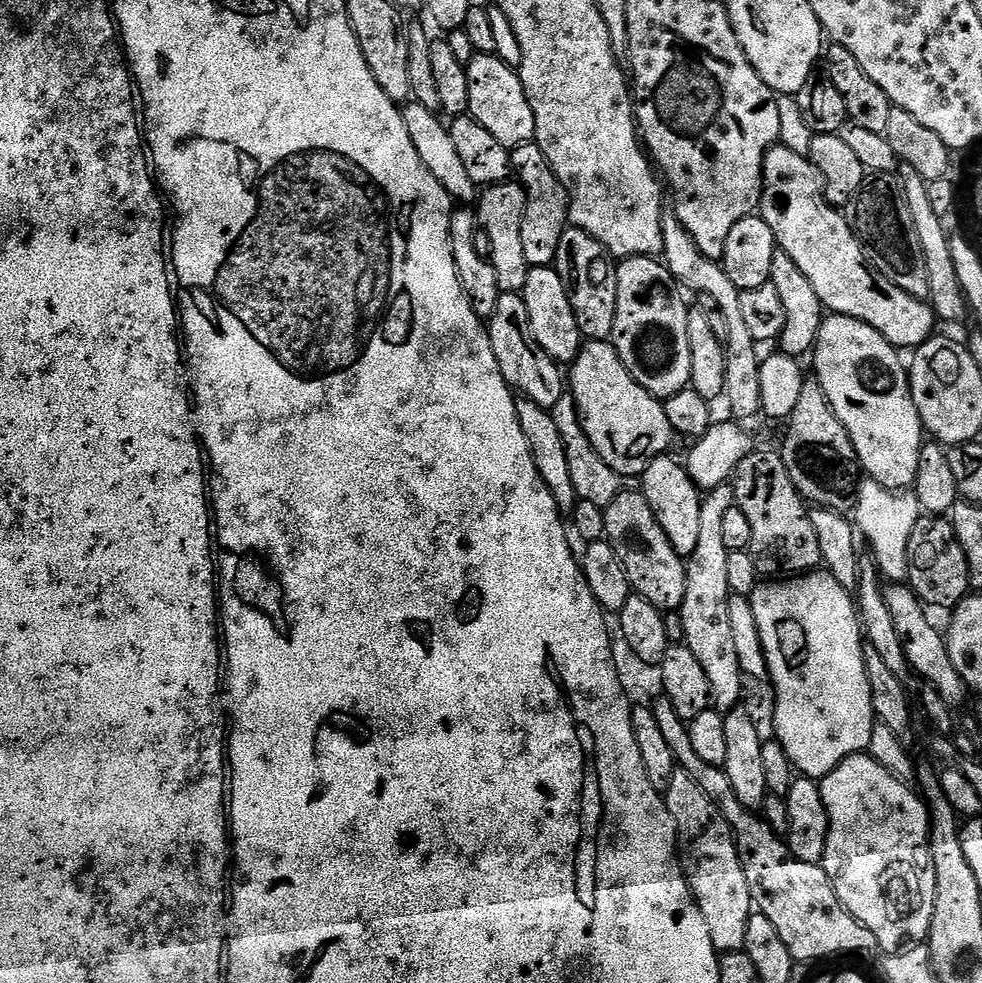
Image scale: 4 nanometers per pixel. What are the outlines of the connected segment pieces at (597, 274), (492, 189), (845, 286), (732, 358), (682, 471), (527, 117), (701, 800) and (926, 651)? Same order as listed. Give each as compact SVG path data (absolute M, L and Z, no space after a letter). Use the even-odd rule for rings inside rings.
M567 227L558 241L558 250L554 267L562 282L566 286L566 294L570 298L570 306L574 310L574 322L578 322L578 330L585 341L607 340L611 341L614 330L614 314L616 313L616 264L613 257L586 230Z
M505 182L487 185L479 193L478 203L474 208L483 239L484 236L488 239L486 252L494 266L494 271L498 274L498 286L501 292L523 293L526 286L526 274L530 266L526 262L526 253L522 250L522 218L527 201L523 184Z
M777 146L768 152L768 157L764 160L764 196L760 199L758 215L766 222L766 226L770 226L770 230L774 230L779 251L790 254L790 258L798 262L798 270L802 270L802 274L810 278L810 286L814 286L818 298L829 313L849 316L874 326L874 330L878 330L878 334L882 334L882 338L889 340L897 350L919 348L932 339L937 331L938 321L931 304L915 300L913 296L894 286L894 282L874 271L863 244L852 231L851 223L845 217L843 220L836 213L839 211L825 200L822 174L813 166L811 159L803 151L800 152Z
M674 214L665 215L662 221L662 242L664 250L662 262L670 270L670 274L676 279L677 284L683 286L689 293L710 294L714 302L718 302L718 310L726 318L726 330L728 339L726 341L726 386L724 396L728 400L728 408L733 412L735 419L745 422L752 415L760 412L762 402L762 374L760 373L761 353L756 353L757 340L750 334L746 321L742 319L742 309L738 298L741 291L726 278L723 263L706 258L702 250L694 244L694 238L690 238L688 231L678 222Z
M671 455L658 456L650 462L650 466L645 470L642 477L642 491L650 510L654 510L654 518L658 518L658 526L670 538L670 546L682 557L689 557L694 554L694 546L698 546L698 518L700 517L700 506L702 503L701 489L690 478L687 467L676 460L671 460Z
M477 54L466 67L470 82L468 112L472 117L482 122L482 126L486 126L486 130L490 130L490 134L494 134L494 138L498 138L498 142L502 142L502 146L509 150L533 143L536 138L534 110L530 110L519 71L506 66L506 62L502 62L495 54Z
M676 771L666 793L666 803L670 814L676 819L680 866L698 910L702 910L702 918L706 918L710 942L714 942L720 954L741 951L746 942L746 926L754 914L754 905L742 862L738 858L732 827L689 772Z
M892 582L884 589L886 606L890 606L890 614L894 614L894 630L898 630L898 638L902 642L902 650L908 659L909 669L921 677L923 683L932 684L938 694L942 694L942 702L957 706L966 697L964 680L958 678L958 670L954 670L954 662L950 662L948 642L943 631L932 625L927 616L925 605L912 593L912 589L900 582Z

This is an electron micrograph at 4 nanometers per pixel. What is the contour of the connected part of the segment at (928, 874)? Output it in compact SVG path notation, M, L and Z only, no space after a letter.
M857 754L848 756L835 768L829 776L819 781L822 802L828 811L828 837L826 838L826 854L822 867L830 878L834 890L840 899L840 905L853 916L857 922L874 938L878 938L880 952L891 954L901 951L909 946L919 945L927 941L928 931L934 918L934 906L936 905L936 871L932 861L932 849L930 847L930 821L928 819L928 806L915 791L908 789L909 785L892 773L886 766L882 766L869 754Z

